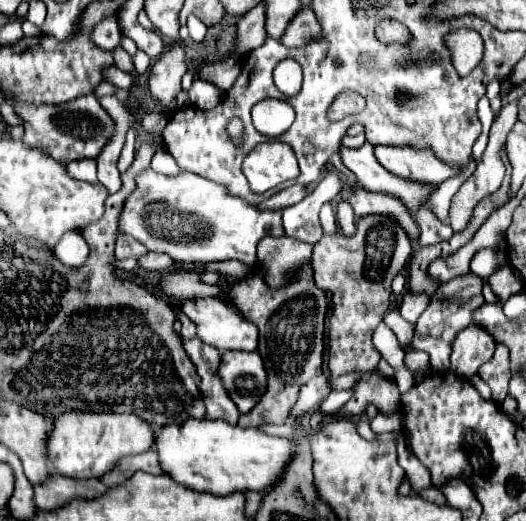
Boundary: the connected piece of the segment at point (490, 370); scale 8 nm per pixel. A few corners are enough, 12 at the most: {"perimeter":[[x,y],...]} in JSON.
{"perimeter":[[496,346],[478,370],[490,386],[492,402],[502,404],[510,382],[508,348]]}

